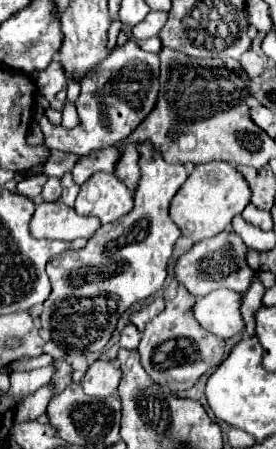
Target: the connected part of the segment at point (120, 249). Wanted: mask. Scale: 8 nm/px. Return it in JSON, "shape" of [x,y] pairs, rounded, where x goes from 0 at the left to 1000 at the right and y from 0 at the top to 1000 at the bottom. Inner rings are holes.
{"shape":[[[543,314],[507,318],[500,336],[507,336],[507,354],[500,354],[507,403],[500,403],[500,416],[486,430],[486,465],[464,479],[435,483],[428,492],[370,501],[319,532],[312,550],[297,550],[283,559],[232,559],[225,568],[181,577],[181,586],[167,590],[167,608],[188,630],[188,653],[159,670],[159,693],[145,702],[145,719],[159,733],[181,737],[181,755],[239,786],[362,782],[391,764],[406,737],[420,733],[428,706],[471,679],[536,666],[543,657],[580,648],[594,635],[609,572],[623,568],[630,541],[652,528],[638,497],[609,479],[609,457],[616,457],[623,439],[638,434],[638,425],[667,412],[681,385],[659,363],[601,363]]]}

